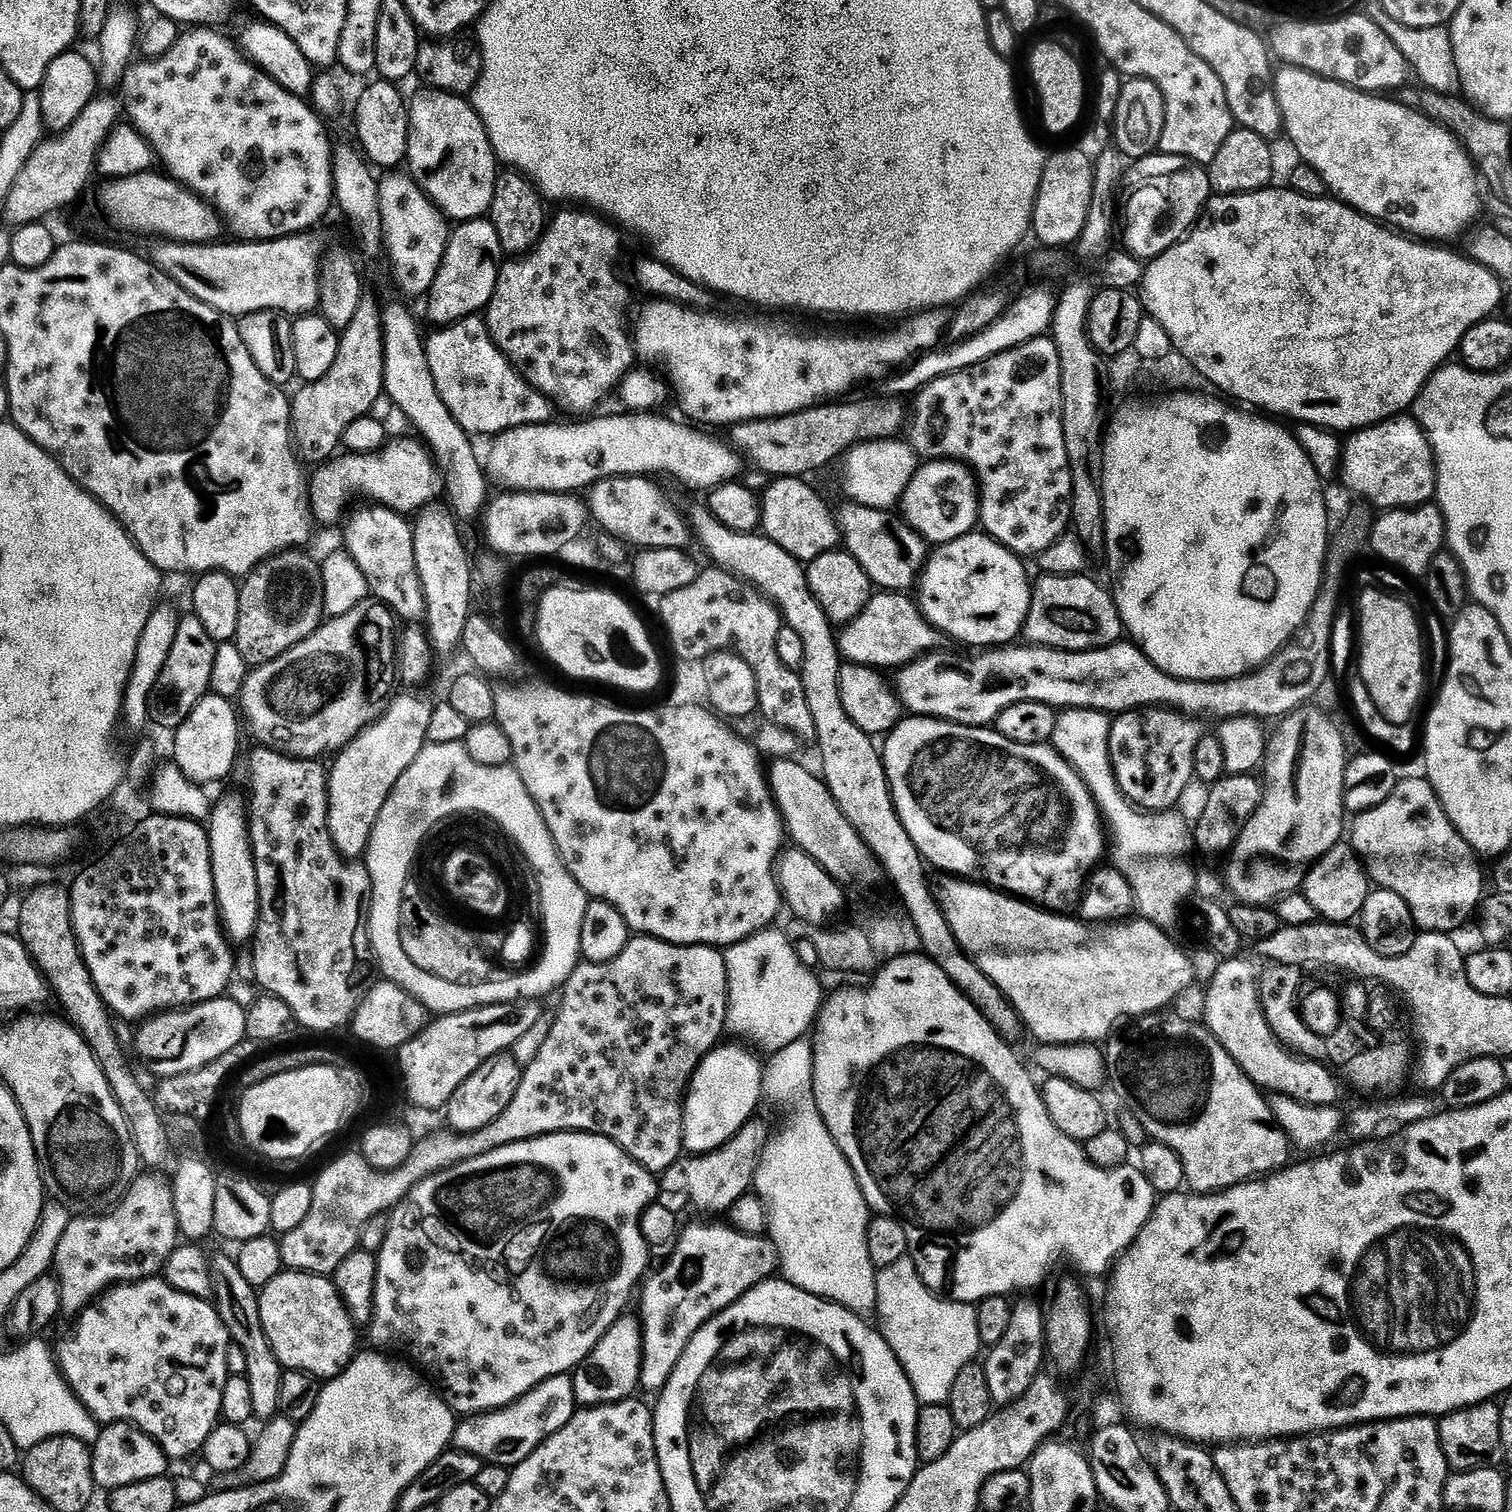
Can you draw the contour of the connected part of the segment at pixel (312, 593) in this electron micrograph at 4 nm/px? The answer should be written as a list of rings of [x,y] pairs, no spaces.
[[[281,550],[253,568],[240,584],[240,617],[234,643],[242,650],[242,658],[250,666],[268,664],[274,658],[286,654],[303,640],[309,640],[325,623],[324,579],[320,573],[321,565],[304,550]]]

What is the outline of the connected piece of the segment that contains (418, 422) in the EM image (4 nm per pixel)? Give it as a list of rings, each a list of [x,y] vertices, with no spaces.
[[[396,312],[389,320],[387,317],[384,324],[384,392],[391,398],[393,405],[399,411],[400,408],[404,411],[405,418],[421,432],[419,435],[430,447],[439,475],[441,477],[448,476],[448,496],[452,499],[451,511],[461,521],[468,520],[471,516],[479,517],[485,511],[490,500],[490,495],[488,496],[490,480],[486,475],[485,465],[482,463],[481,457],[480,460],[476,457],[476,448],[472,445],[473,437],[465,432],[462,426],[458,426],[458,422],[452,417],[450,410],[446,410],[446,402],[442,402],[442,398],[434,386],[434,378],[430,374],[425,337],[423,335],[420,337],[420,332],[416,329],[416,324],[408,312]]]

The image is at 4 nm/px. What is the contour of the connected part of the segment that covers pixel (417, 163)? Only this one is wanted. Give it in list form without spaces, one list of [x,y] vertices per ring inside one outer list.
[[[427,86],[421,87],[421,92],[416,92],[407,101],[406,104],[406,117],[407,125],[406,132],[408,132],[408,148],[406,147],[406,168],[409,173],[414,177],[417,184],[424,189],[424,193],[431,198],[438,207],[440,207],[449,221],[463,222],[466,220],[478,220],[481,219],[491,209],[492,199],[494,198],[494,186],[496,185],[496,177],[498,175],[498,157],[494,149],[492,149],[492,143],[488,137],[488,131],[486,126],[482,122],[482,118],[476,109],[472,107],[471,103],[465,97],[455,96],[452,92],[440,92],[437,88],[429,88]]]

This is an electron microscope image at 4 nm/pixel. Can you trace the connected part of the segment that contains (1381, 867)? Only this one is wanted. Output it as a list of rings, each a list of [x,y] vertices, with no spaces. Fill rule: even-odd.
[[[1427,778],[1401,779],[1386,802],[1353,820],[1350,843],[1364,861],[1369,881],[1376,888],[1398,894],[1410,906],[1417,929],[1452,934],[1471,916],[1473,919],[1486,896],[1484,876],[1471,846],[1449,822]]]

